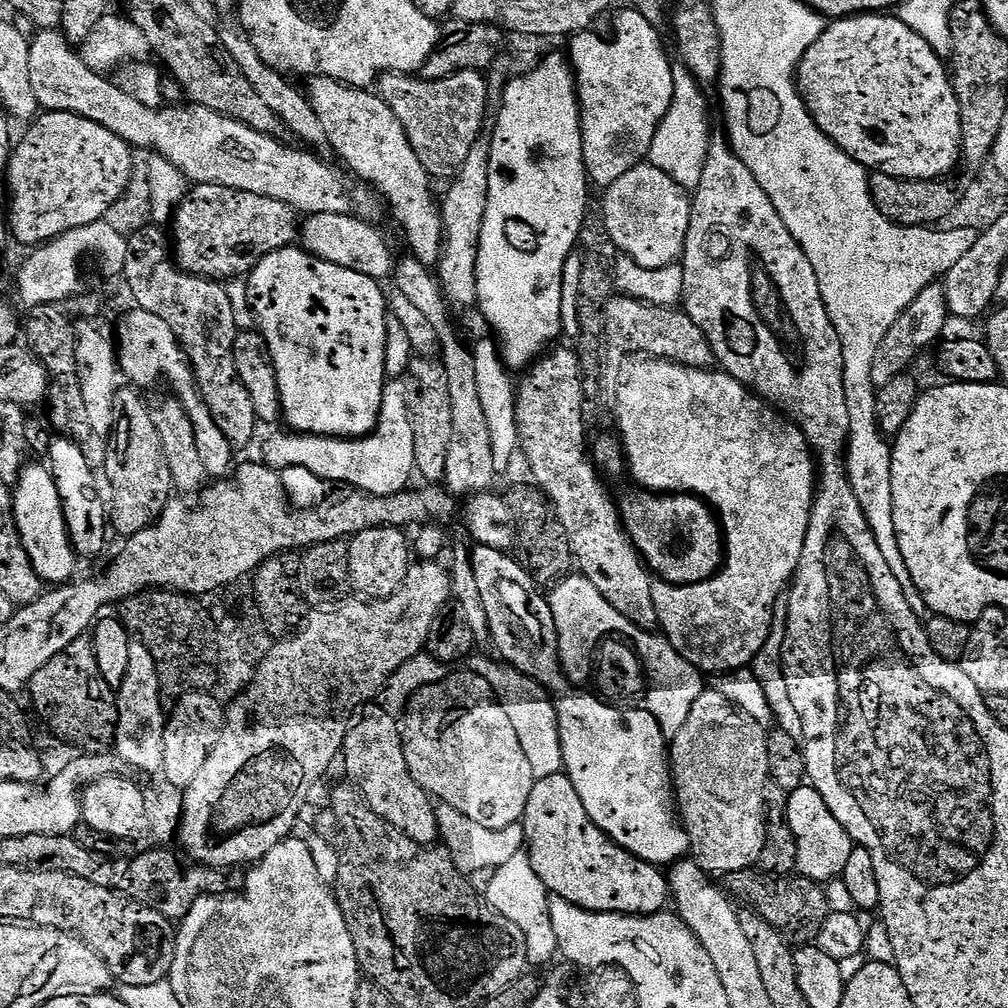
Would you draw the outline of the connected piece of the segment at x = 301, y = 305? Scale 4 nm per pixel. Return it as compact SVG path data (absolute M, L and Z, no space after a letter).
M293 246L277 252L266 254L262 262L248 273L247 303L251 305L256 317L256 328L266 338L270 346L270 354L274 362L274 370L278 374L278 390L280 391L280 410L282 420L291 431L305 436L339 436L341 438L359 438L368 436L376 428L382 410L382 394L386 383L386 322L389 311L386 307L386 292L377 281L366 278L366 274L358 274L354 270L346 270L342 266L334 266L334 262L320 260L305 252L303 247Z

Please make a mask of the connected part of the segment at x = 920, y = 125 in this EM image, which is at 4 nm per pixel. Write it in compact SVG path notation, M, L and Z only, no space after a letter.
M857 14L836 18L825 27L824 33L806 50L806 54L800 59L798 71L795 75L798 91L804 104L808 107L808 113L814 118L814 122L842 151L850 158L854 158L859 164L869 170L879 170L882 174L893 176L899 180L934 180L939 181L952 167L962 160L962 145L964 143L964 125L960 122L960 107L958 98L952 89L952 78L949 69L942 61L941 53L926 42L906 22L902 22L896 14Z

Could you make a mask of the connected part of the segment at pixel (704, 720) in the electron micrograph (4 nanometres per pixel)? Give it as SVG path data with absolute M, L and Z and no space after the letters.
M705 690L694 702L685 726L670 740L670 771L678 815L688 831L691 859L706 873L742 872L759 865L768 829L764 808L764 791L770 788L768 735L750 714L722 694Z

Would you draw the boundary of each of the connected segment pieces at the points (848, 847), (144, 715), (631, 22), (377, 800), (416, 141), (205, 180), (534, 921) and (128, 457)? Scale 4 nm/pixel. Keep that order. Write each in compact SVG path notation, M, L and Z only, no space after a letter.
M803 786L787 793L786 800L788 800L788 804L786 803L788 825L798 846L796 867L799 875L817 882L843 877L846 861L850 859L854 845L842 822L838 822L838 818L830 814L830 806L826 806L822 794L818 794L818 790L814 787Z
M134 640L130 646L129 667L122 680L122 686L116 690L117 708L119 710L118 726L116 727L115 755L128 767L157 775L165 762L165 726L166 710L162 708L163 692L158 682L157 666L151 657L148 647L143 641Z
M628 6L625 12L617 11L616 16L616 40L612 40L607 44L600 36L595 36L595 31L578 32L571 37L572 56L570 55L570 67L574 73L576 82L576 95L580 101L580 129L582 130L582 142L584 143L584 169L588 172L588 179L593 185L596 184L600 190L606 190L614 182L618 182L618 178L622 178L622 174L626 174L630 170L634 170L639 164L645 163L650 146L654 142L654 134L658 130L658 126L662 122L662 118L666 118L666 114L670 110L670 102L672 95L676 89L676 76L672 72L672 64L668 61L668 56L664 53L664 44L660 41L657 25L651 24L635 7Z
M381 706L363 709L365 720L353 723L344 740L342 764L349 772L351 783L362 793L364 800L386 822L390 822L399 832L406 834L414 842L429 846L437 843L440 836L439 822L436 820L437 805L433 797L414 782L410 766L406 766L404 737L397 717Z
M476 70L456 72L441 80L421 80L412 74L385 72L378 80L378 94L388 103L390 110L394 112L394 118L398 118L398 122L406 130L406 138L410 146L414 146L414 154L418 156L418 162L422 162L428 175L433 178L455 176L462 162L466 162L474 142L481 139L483 133L480 131L484 128L484 115L488 112L490 99L487 79Z
M37 31L28 50L30 87L41 109L69 112L98 122L98 126L110 130L110 134L122 138L133 149L149 148L149 153L164 156L193 185L213 184L262 194L262 198L286 202L286 206L305 217L346 214L372 222L382 209L381 197L373 189L347 171L319 160L315 151L300 146L287 148L283 139L262 134L200 105L192 104L188 108L142 106L142 102L126 94L119 83L112 81L111 84L107 75L90 70L83 55L68 44L59 31Z
M527 851L514 854L506 864L496 868L484 893L485 903L500 916L514 922L522 931L527 946L527 958L531 967L542 966L553 957L556 958L559 948L551 925L548 898L549 892L538 874L535 874L533 864Z
M124 386L114 398L114 426L107 437L108 449L104 452L104 472L108 475L110 496L110 528L120 538L127 538L146 530L156 523L157 518L164 513L168 501L173 499L174 489L170 478L170 466L166 462L166 454L162 454L162 442L158 438L158 430L154 430L152 413L149 405L144 405L141 393L135 387Z

